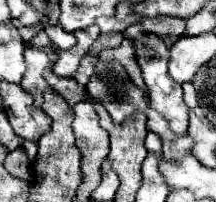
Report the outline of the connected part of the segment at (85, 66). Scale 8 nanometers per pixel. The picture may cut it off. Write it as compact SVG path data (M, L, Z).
M86 55L86 57L82 59L82 63L80 63L78 73L74 75L74 79L76 79L78 83L86 85L86 83L90 81L90 77L92 77L92 73L94 73L94 67L90 67L90 65L92 65L92 63L90 63L90 55Z

